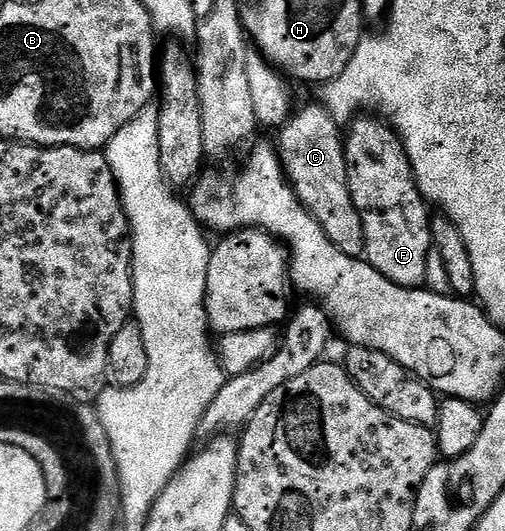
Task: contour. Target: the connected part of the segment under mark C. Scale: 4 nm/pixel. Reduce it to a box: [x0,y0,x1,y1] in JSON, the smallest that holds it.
[278,102,366,259]

